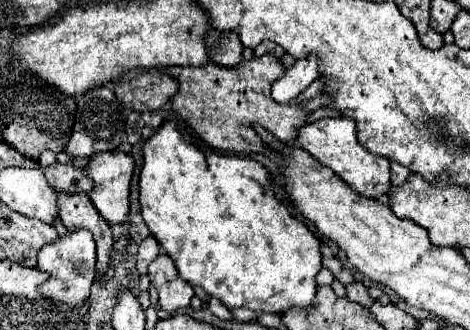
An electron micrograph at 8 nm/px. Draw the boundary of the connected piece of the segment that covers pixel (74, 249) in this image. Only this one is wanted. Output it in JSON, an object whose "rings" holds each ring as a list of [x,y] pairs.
{"rings":[[[68,230],[64,236],[46,244],[38,252],[38,268],[52,274],[54,280],[48,280],[40,286],[40,292],[48,298],[64,300],[70,306],[82,306],[90,296],[90,288],[96,276],[96,242],[88,230]]]}

